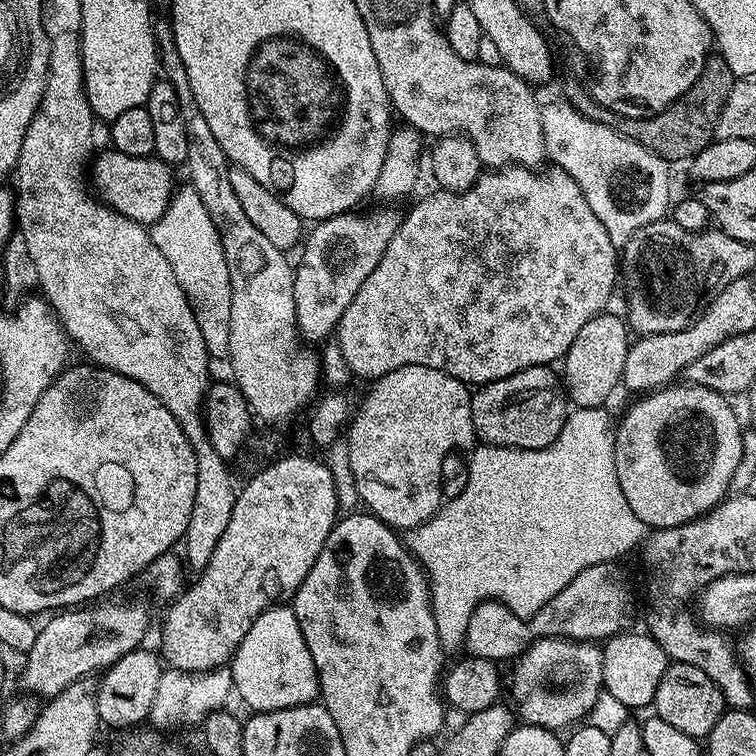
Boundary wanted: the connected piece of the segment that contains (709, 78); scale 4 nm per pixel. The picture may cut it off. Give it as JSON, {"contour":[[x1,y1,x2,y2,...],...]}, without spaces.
{"contour":[[719,54,709,55,706,66,694,82,694,86,679,100,675,100,669,108,657,111,649,120,639,120,636,116,620,116,615,107,608,107,608,116,604,116,604,125,615,128,624,136,629,136,643,148,656,152,663,160,691,161,707,144,712,143,718,132,722,106,730,94,734,77,730,66,726,66,724,59]]}

